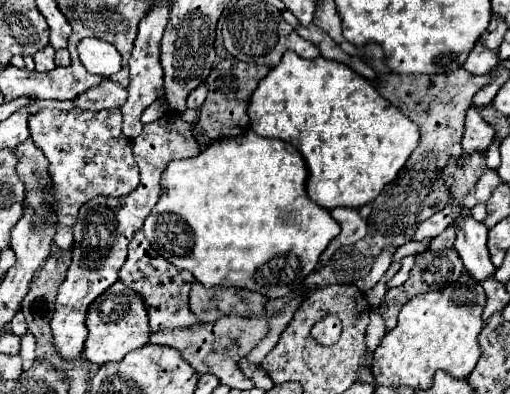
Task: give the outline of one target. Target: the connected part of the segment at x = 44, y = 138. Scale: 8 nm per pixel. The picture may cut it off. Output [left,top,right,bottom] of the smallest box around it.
[28,109,138,251]

